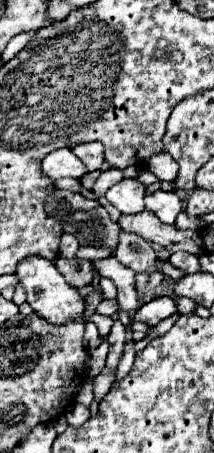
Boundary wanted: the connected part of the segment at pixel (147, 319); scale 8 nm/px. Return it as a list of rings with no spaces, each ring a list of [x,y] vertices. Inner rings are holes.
[[[154,298],[150,302],[146,302],[136,314],[134,320],[136,322],[144,322],[148,326],[156,326],[158,322],[162,322],[164,318],[172,316],[176,312],[176,304],[172,298]]]

